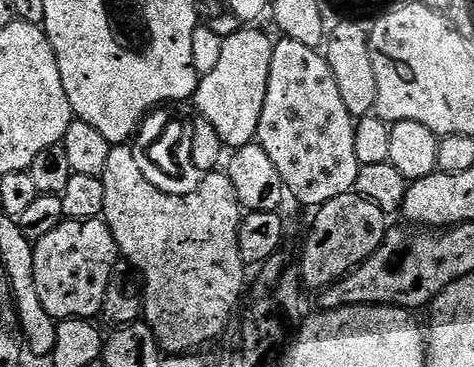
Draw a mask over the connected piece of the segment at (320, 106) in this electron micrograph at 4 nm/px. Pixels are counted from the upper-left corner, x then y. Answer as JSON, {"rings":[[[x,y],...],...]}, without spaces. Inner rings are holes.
{"rings":[[[278,38],[273,44],[267,97],[263,101],[255,141],[266,151],[267,157],[271,157],[275,169],[279,169],[286,192],[310,209],[319,208],[327,201],[335,201],[335,197],[350,194],[356,188],[362,169],[356,159],[355,135],[355,117],[347,113],[347,105],[343,105],[335,73],[331,73],[331,65],[324,54],[318,48],[308,47],[294,39]]]}

